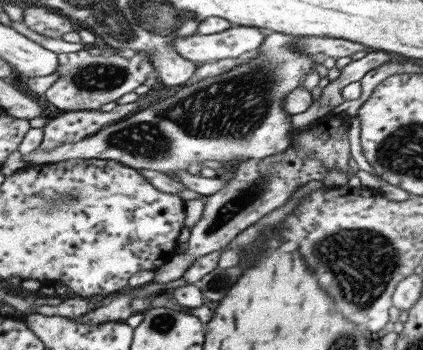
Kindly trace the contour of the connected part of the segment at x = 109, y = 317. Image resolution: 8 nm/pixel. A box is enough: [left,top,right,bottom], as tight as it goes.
[74,294,134,326]

